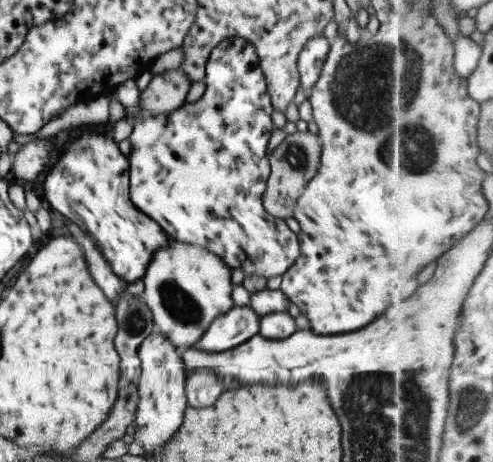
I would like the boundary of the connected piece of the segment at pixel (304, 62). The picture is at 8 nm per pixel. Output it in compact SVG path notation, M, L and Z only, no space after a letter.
M322 34L308 39L301 49L296 62L296 71L299 75L299 85L305 92L305 98L309 98L313 85L319 77L323 63L329 50L329 45Z

